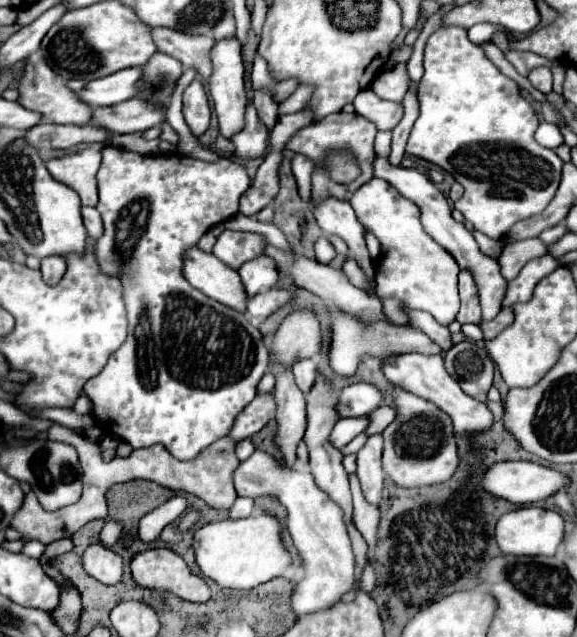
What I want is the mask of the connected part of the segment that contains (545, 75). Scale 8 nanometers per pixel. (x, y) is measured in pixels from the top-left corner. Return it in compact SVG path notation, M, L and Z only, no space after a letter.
M540 66L540 68L530 70L528 80L530 80L530 84L532 84L536 90L540 90L540 92L544 92L544 94L550 94L550 92L552 92L552 72L550 72L550 68Z

